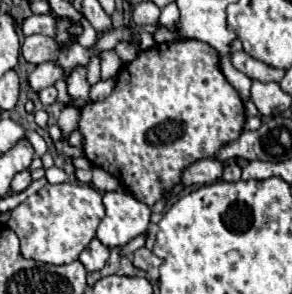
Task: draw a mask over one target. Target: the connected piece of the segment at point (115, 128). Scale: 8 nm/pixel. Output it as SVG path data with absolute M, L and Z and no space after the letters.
M174 40L142 50L130 64L122 64L112 94L102 102L88 102L78 126L84 136L84 156L116 176L134 198L152 206L164 190L180 182L186 166L202 158L214 158L220 146L236 140L244 120L244 102L222 74L216 50L198 40Z

